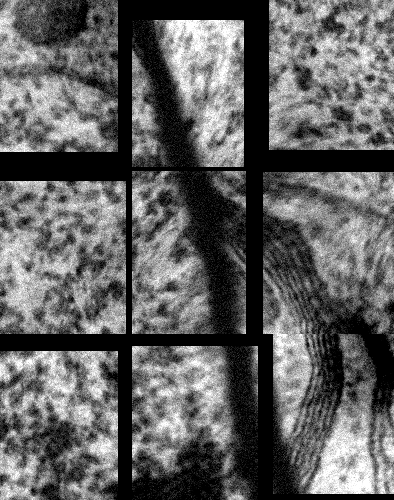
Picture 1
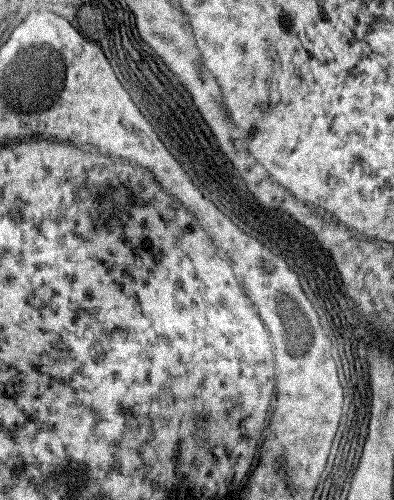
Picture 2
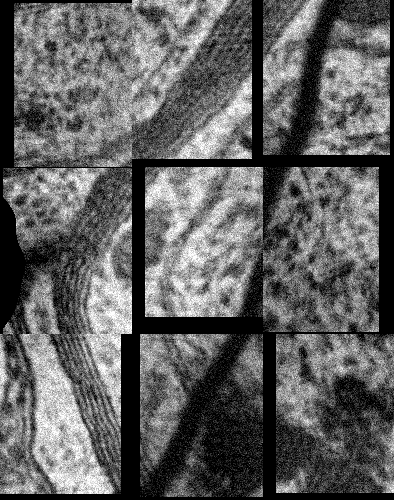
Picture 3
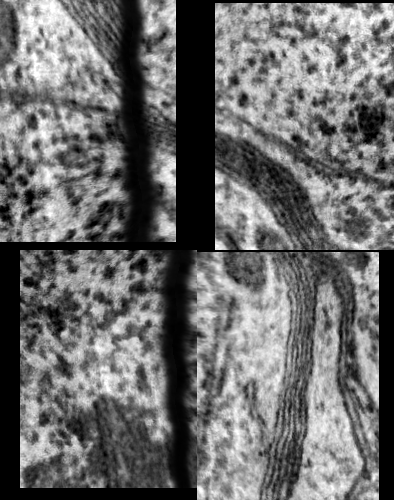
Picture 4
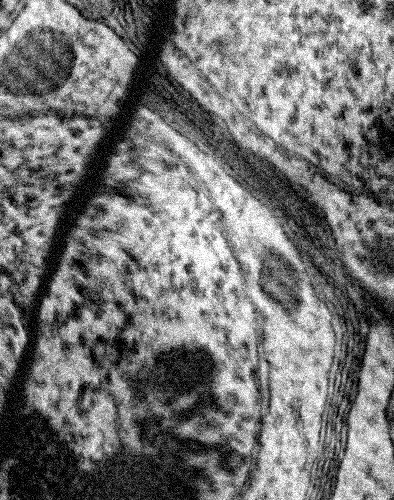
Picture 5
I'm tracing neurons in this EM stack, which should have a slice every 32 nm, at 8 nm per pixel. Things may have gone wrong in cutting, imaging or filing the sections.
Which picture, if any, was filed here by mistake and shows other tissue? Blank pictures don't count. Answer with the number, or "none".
none

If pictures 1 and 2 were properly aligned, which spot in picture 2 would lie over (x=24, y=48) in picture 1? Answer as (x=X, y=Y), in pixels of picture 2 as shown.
(x=8, y=118)

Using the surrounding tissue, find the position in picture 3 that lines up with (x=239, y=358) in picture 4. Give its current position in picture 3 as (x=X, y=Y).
(x=157, y=350)

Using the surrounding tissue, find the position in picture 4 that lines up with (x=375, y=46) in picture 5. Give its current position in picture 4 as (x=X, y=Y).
(x=360, y=36)

